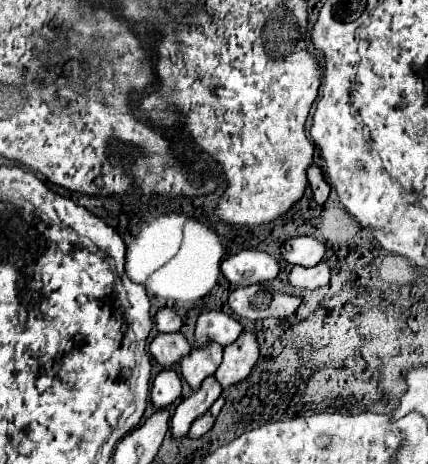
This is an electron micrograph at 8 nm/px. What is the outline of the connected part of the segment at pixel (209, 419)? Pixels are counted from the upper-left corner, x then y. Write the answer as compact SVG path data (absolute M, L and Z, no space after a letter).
M213 407L209 413L205 413L203 417L199 417L199 421L195 421L195 425L191 425L189 437L191 437L191 439L199 439L199 437L203 437L207 431L211 431L211 427L213 427L213 423L215 423L215 413L217 413L217 407Z

